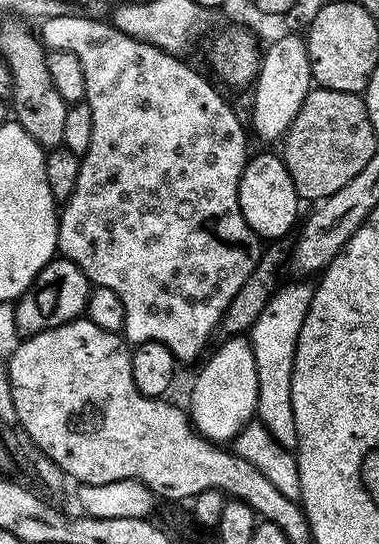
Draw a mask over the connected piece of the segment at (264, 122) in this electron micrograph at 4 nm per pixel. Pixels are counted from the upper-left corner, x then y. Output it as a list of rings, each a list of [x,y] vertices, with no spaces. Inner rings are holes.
[[[299,34],[282,35],[277,41],[272,42],[267,50],[263,50],[258,78],[254,84],[252,125],[255,133],[266,141],[276,141],[284,137],[313,85],[305,38]]]

